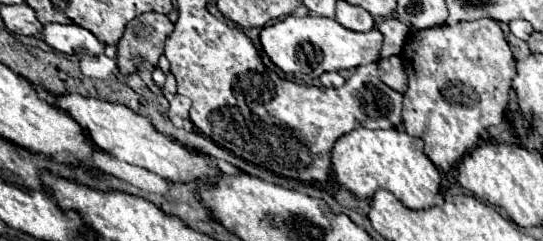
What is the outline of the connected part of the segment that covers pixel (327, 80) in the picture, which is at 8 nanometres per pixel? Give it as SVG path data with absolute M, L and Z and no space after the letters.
M325 72L325 74L321 74L321 84L325 86L325 88L339 88L339 86L343 86L343 82L345 82L345 78L339 74L339 72Z

